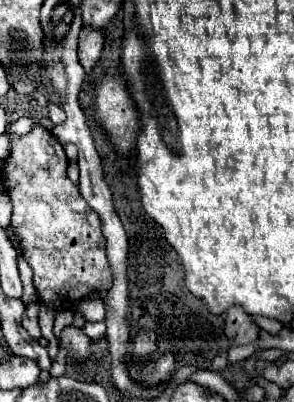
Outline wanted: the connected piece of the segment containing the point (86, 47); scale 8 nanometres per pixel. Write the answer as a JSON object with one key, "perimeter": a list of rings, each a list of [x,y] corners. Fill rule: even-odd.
{"perimeter":[[[81,28],[79,34],[79,62],[89,72],[103,50],[103,32],[99,28]]]}

